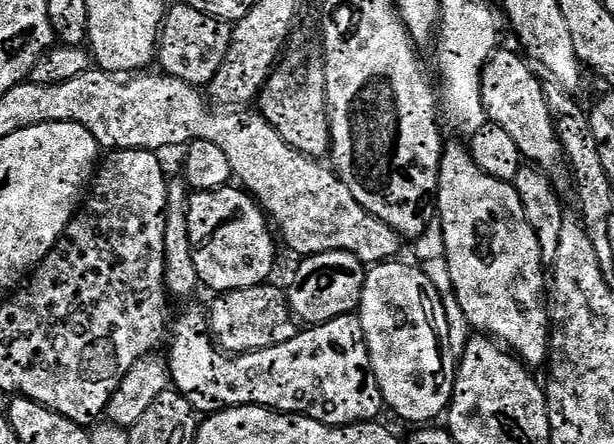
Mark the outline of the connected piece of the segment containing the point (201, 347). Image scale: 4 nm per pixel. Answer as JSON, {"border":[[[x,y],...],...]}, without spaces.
{"border":[[[192,307],[173,325],[172,336],[168,339],[166,358],[171,382],[175,390],[187,397],[200,413],[215,413],[233,405],[255,405],[309,415],[332,427],[379,420],[380,410],[383,412],[386,404],[372,371],[372,354],[368,342],[364,340],[359,314],[338,315],[335,319],[328,319],[325,323],[317,323],[307,329],[309,331],[304,331],[285,343],[276,343],[265,351],[249,349],[243,353],[229,354],[218,346],[210,330],[209,316]]]}

